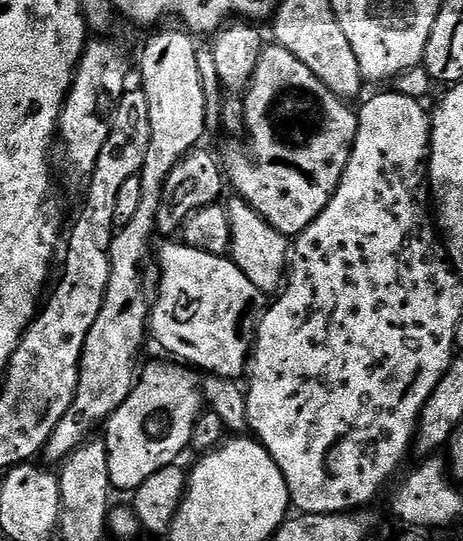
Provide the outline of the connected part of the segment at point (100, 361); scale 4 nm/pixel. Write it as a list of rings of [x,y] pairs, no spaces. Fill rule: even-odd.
[[[161,27],[159,30],[161,32],[156,32],[148,41],[144,44],[144,49],[140,52],[140,84],[139,87],[146,94],[146,103],[150,105],[150,150],[146,150],[146,162],[142,166],[140,171],[140,185],[142,186],[142,202],[138,206],[138,210],[134,214],[134,218],[130,218],[130,222],[125,226],[125,228],[119,229],[113,235],[112,245],[110,246],[110,286],[106,290],[106,298],[102,302],[102,314],[98,314],[98,322],[94,322],[94,326],[90,326],[90,334],[86,334],[86,346],[82,350],[82,358],[80,359],[80,377],[78,378],[78,390],[76,391],[76,397],[74,402],[70,406],[70,410],[66,410],[66,414],[62,418],[62,422],[58,422],[58,426],[54,430],[54,434],[50,434],[48,439],[48,445],[45,446],[43,455],[45,457],[49,456],[52,460],[57,460],[57,462],[63,462],[68,459],[70,453],[74,451],[75,448],[80,447],[81,444],[85,443],[93,435],[92,427],[96,423],[107,421],[108,417],[112,413],[118,410],[118,406],[122,406],[122,402],[126,402],[126,398],[132,393],[132,385],[136,383],[138,379],[138,364],[136,368],[136,355],[140,352],[140,347],[144,344],[144,335],[147,337],[150,332],[150,317],[152,315],[152,305],[154,303],[154,297],[158,291],[158,264],[154,259],[154,248],[151,248],[152,235],[155,237],[157,235],[158,229],[156,226],[156,215],[158,214],[158,206],[162,202],[162,194],[164,193],[164,184],[168,180],[168,175],[178,166],[178,162],[186,153],[192,151],[193,148],[197,147],[201,143],[200,140],[206,134],[206,95],[203,94],[201,75],[198,74],[197,59],[195,58],[197,41],[193,39],[187,31],[181,30],[179,27],[176,28],[164,28]]]

